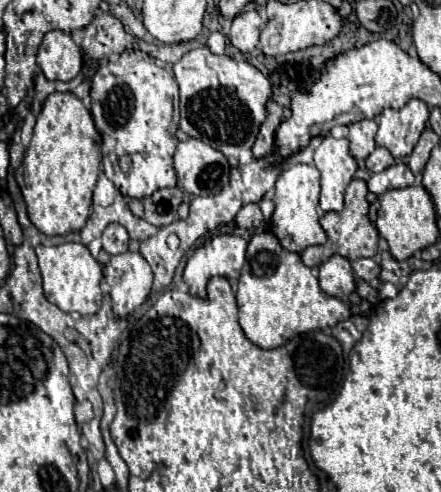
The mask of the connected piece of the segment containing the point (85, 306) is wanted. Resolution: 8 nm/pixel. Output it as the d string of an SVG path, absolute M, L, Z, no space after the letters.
M61 244L61 246L37 246L39 270L43 276L45 298L63 312L77 312L81 316L97 314L103 304L103 292L99 282L103 278L101 264L89 254L85 244Z

